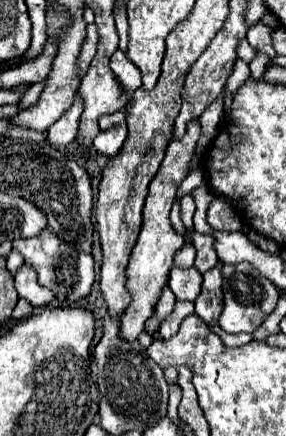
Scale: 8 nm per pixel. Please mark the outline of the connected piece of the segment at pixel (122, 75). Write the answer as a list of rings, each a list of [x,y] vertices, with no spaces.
[[[117,50],[111,56],[111,70],[117,74],[125,92],[131,98],[131,92],[135,92],[141,86],[141,70],[129,60],[127,52],[123,52],[123,50]]]

